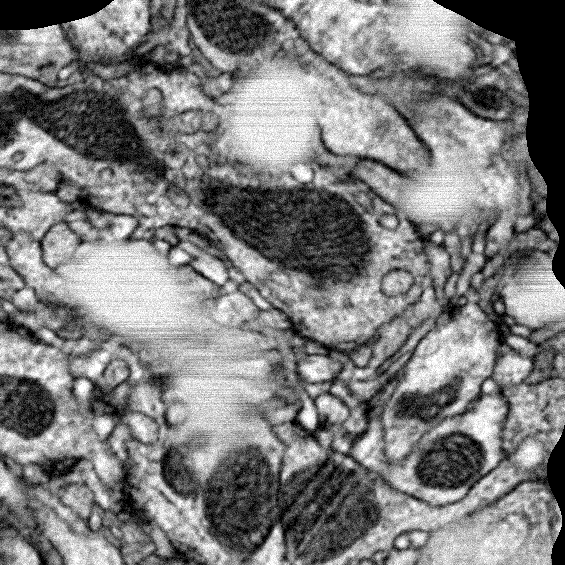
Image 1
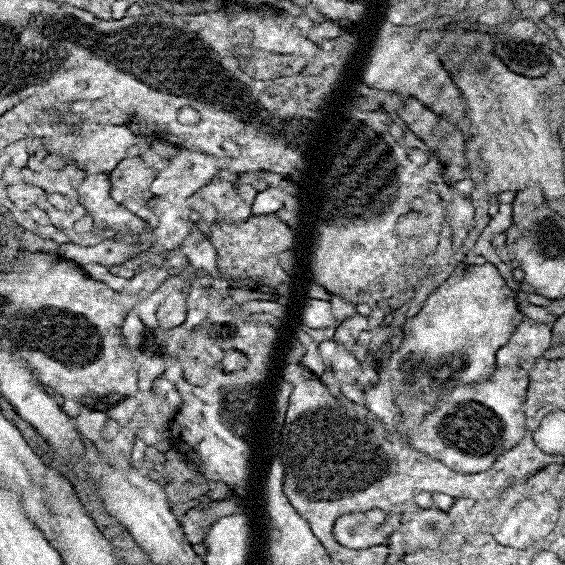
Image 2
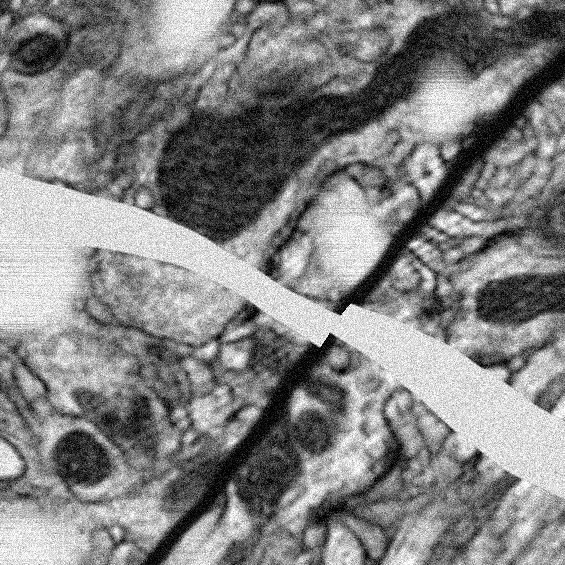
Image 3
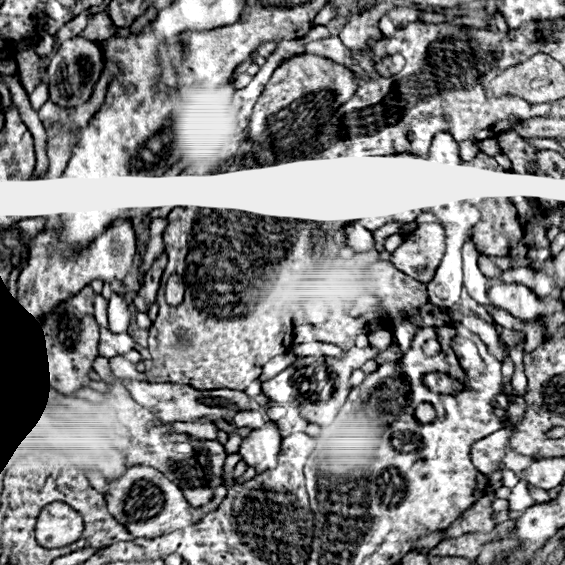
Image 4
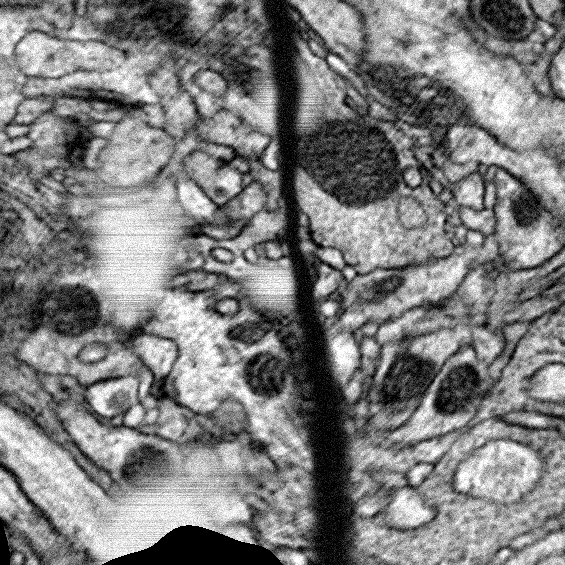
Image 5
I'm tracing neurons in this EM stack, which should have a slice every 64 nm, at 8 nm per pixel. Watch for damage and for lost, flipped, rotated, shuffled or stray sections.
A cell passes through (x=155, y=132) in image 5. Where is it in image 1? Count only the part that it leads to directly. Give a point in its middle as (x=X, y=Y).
(x=58, y=247)

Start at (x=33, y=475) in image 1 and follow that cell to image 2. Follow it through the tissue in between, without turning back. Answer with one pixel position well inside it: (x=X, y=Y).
(x=72, y=407)

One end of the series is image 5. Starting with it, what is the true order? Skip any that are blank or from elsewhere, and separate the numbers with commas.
5, 4, 3, 2, 1

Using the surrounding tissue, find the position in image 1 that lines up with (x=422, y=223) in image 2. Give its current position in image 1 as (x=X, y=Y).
(x=404, y=278)

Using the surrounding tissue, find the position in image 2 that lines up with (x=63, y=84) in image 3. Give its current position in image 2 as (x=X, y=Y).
(x=498, y=88)

